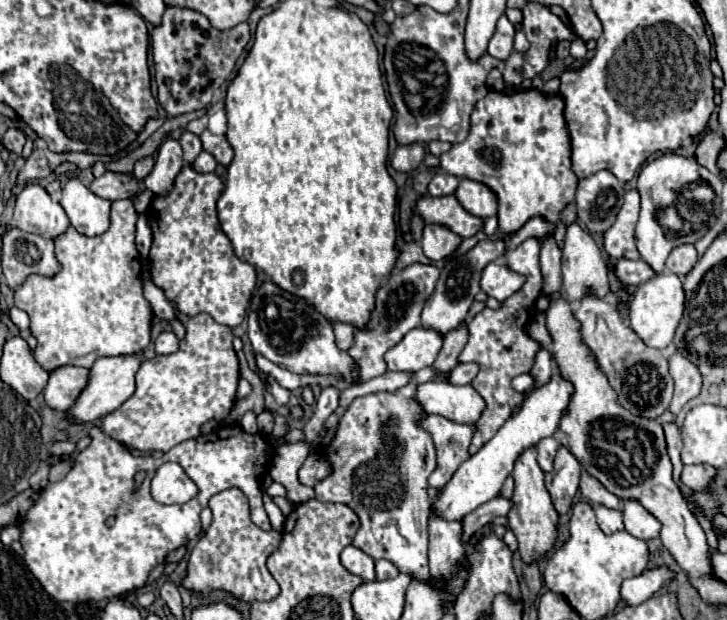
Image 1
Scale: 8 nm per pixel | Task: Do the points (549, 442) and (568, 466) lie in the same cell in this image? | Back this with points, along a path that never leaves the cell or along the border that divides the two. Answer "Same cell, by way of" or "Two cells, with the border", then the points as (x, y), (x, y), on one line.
Two cells, with the border (545, 474), (548, 474), (553, 469), (554, 457), (556, 456), (559, 444), (561, 442)

